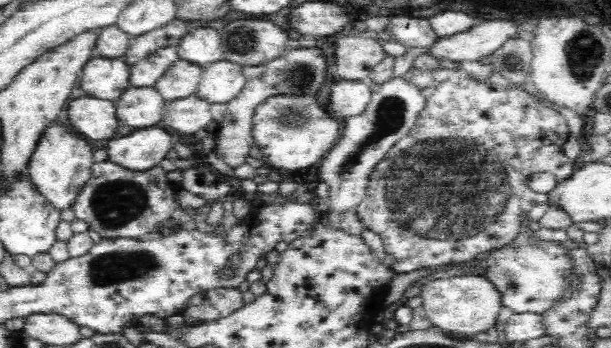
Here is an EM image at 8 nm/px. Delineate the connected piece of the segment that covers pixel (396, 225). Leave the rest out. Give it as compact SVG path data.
M412 67L402 75L402 82L410 85L410 88L416 88L422 94L422 109L414 117L414 125L410 131L399 139L386 155L372 167L368 181L366 183L366 199L356 209L356 214L365 227L380 236L384 242L384 247L389 254L390 267L394 273L410 273L416 270L426 270L436 268L437 265L456 264L468 262L480 255L493 250L499 250L508 244L514 243L518 235L518 227L524 217L520 217L521 212L529 212L534 206L542 204L549 198L548 193L534 192L528 186L528 179L534 173L546 171L554 175L556 185L568 179L576 170L576 164L568 160L562 152L562 145L569 138L568 124L562 113L548 107L544 102L536 100L536 95L530 94L524 90L520 81L512 81L505 74L498 72L496 68L488 72L484 79L475 77L464 69L443 69L441 67L432 70L422 70Z

